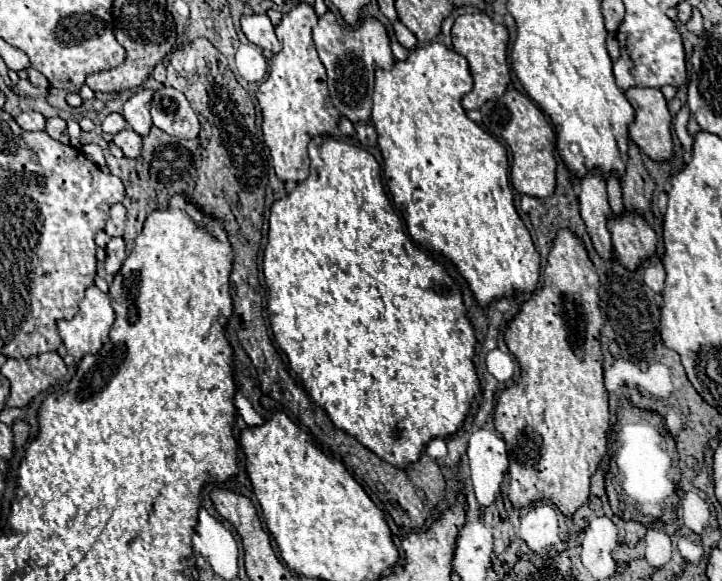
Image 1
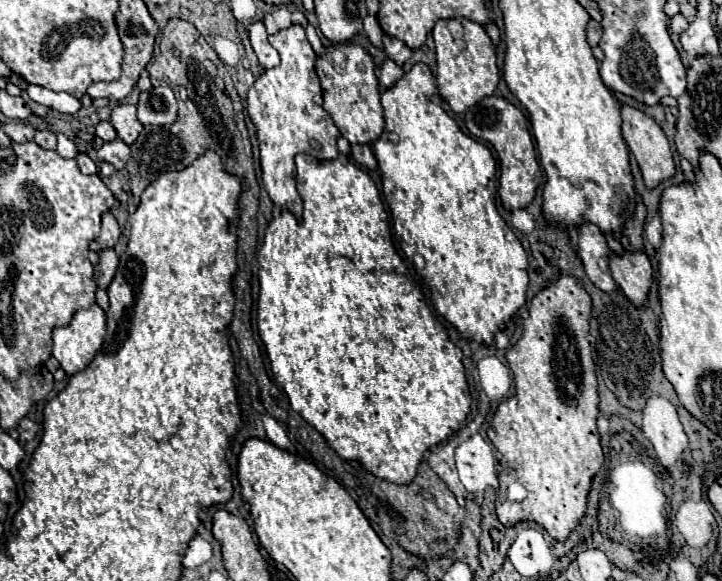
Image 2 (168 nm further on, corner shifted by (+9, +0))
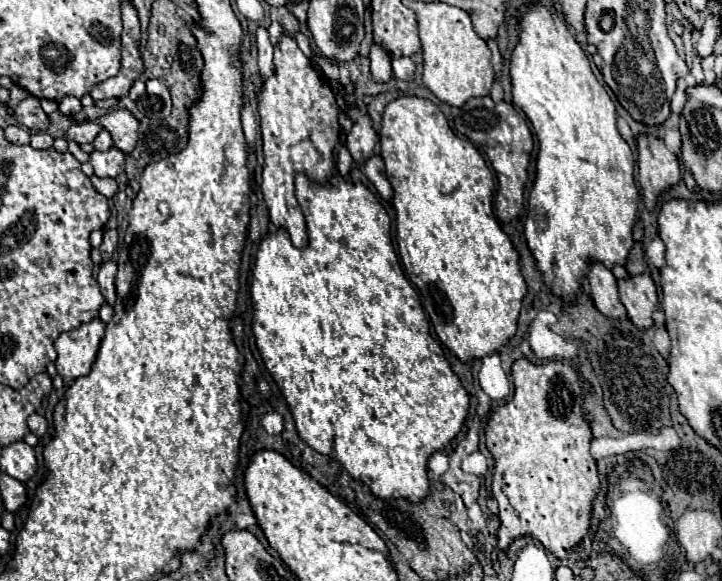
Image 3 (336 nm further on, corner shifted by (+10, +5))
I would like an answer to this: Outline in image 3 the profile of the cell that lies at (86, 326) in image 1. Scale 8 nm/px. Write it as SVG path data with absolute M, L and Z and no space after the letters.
M94 318L92 322L80 324L76 330L64 332L56 338L56 370L66 382L72 382L90 372L104 336L104 328L106 324L100 318Z

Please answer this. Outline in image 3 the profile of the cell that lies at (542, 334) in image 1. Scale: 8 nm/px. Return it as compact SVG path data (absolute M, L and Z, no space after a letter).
M518 358L512 366L514 396L508 404L500 404L486 428L486 446L494 456L494 478L492 496L498 502L498 546L508 550L514 538L530 534L542 542L556 558L566 558L570 548L574 548L590 526L592 500L600 490L596 460L590 454L590 420L584 416L584 396L594 390L582 380L582 374L574 362L568 360L544 360L532 362L528 358Z

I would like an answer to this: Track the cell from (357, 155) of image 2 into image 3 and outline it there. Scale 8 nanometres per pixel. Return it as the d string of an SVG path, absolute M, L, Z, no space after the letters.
M372 156L368 158L368 162L364 162L364 166L360 166L360 172L376 186L376 190L380 192L380 196L384 200L390 200L392 198L392 186L390 182L386 180L386 174L384 174L384 162L380 156Z

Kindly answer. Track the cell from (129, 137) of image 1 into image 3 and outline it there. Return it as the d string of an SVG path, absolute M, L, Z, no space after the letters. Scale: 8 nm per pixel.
M112 146L106 152L94 150L90 154L90 164L94 166L94 174L96 176L110 176L116 178L122 170L124 170L124 152L118 150L116 146Z

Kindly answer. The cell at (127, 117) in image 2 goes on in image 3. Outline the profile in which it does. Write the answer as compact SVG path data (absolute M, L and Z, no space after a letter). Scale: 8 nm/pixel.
M126 108L114 110L106 114L104 118L100 118L98 124L104 126L112 134L114 146L120 148L124 154L128 154L134 148L138 140L138 120L130 110Z

